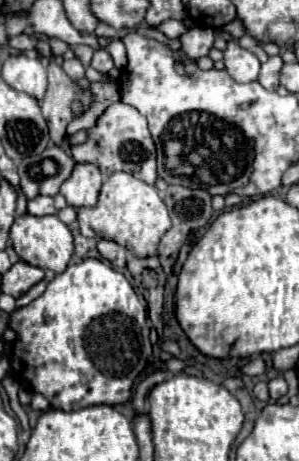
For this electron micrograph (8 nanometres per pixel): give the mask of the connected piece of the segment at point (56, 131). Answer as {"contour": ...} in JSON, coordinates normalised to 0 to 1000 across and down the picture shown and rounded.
{"contour":[[[171,130],[164,134],[164,191],[157,191],[151,213],[137,217],[137,239],[164,269],[171,304],[191,312],[211,308],[224,269],[251,256],[237,239],[244,221],[271,221],[291,239],[311,226],[311,204],[298,191],[264,195],[258,178],[237,174],[191,134]]]}

